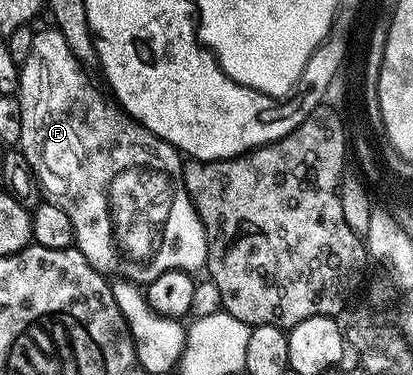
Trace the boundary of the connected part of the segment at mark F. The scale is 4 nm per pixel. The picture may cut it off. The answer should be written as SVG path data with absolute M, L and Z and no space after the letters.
M48 27L42 31L34 32L31 43L31 55L21 64L21 87L19 100L21 114L23 115L23 131L21 132L21 154L27 159L27 163L33 168L33 176L37 178L40 188L46 189L54 198L59 199L59 204L67 211L67 215L73 224L73 240L75 247L89 261L94 269L106 275L115 274L118 278L128 279L131 282L148 283L156 279L161 273L169 269L182 269L184 273L196 274L205 269L207 259L207 235L201 222L201 216L189 198L189 192L185 189L185 174L183 172L183 157L179 150L170 142L155 134L144 125L133 120L124 109L118 107L108 96L104 97L95 86L89 82L86 66L78 61L77 57L67 45L67 39L56 27Z

